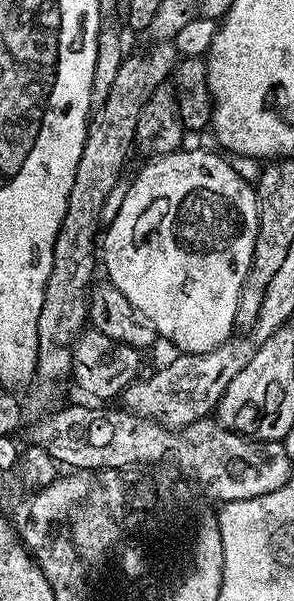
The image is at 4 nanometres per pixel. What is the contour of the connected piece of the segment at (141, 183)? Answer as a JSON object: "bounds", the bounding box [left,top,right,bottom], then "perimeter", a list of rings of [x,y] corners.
{"bounds":[99,148,259,353],"perimeter":[[[193,148],[190,152],[178,150],[167,154],[158,155],[134,180],[129,184],[129,192],[123,198],[123,206],[115,214],[113,221],[104,229],[103,243],[99,248],[99,256],[105,259],[105,272],[108,283],[114,284],[131,302],[135,312],[140,312],[142,317],[157,331],[162,341],[170,340],[177,347],[178,353],[192,353],[215,350],[217,346],[224,343],[234,335],[233,328],[237,324],[237,307],[239,306],[239,294],[243,282],[247,278],[247,270],[251,266],[251,258],[255,254],[255,242],[259,230],[259,206],[257,205],[257,194],[252,183],[245,181],[232,168],[228,159],[220,160],[213,152],[204,152],[201,148]]]}

